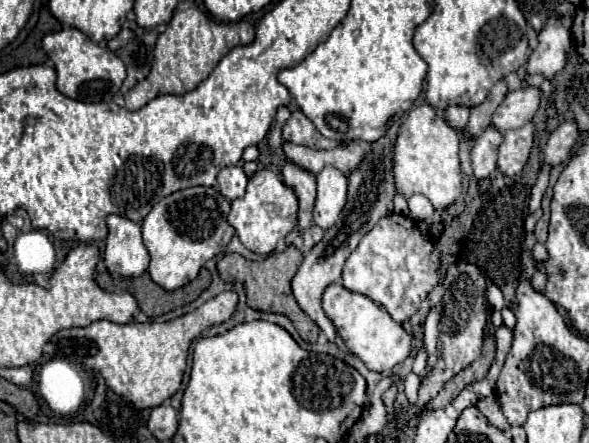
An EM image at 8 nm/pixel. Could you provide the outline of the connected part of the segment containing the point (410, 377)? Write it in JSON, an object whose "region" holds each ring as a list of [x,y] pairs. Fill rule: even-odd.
{"region":[[[410,371],[410,373],[406,375],[406,379],[404,379],[406,395],[408,395],[408,401],[410,401],[412,405],[414,405],[414,403],[416,403],[416,399],[418,399],[418,395],[416,395],[418,391],[416,391],[416,389],[418,389],[420,381],[422,381],[422,377],[420,377],[420,375],[416,375],[416,373],[412,373],[412,371]]]}

